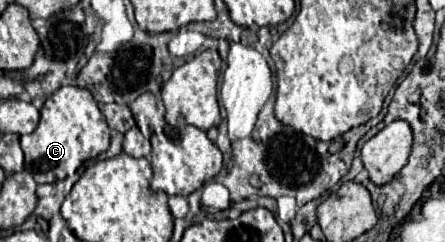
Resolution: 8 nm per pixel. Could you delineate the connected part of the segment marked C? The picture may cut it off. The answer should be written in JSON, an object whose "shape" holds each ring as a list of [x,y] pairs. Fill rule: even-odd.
{"shape":[[[61,87],[59,91],[49,95],[45,105],[41,107],[41,119],[39,119],[37,129],[33,133],[21,137],[21,149],[25,153],[25,169],[33,175],[37,185],[63,181],[67,175],[73,175],[87,159],[95,159],[97,155],[107,151],[109,139],[111,139],[111,131],[105,123],[103,113],[97,107],[97,101],[91,95],[91,91],[79,89],[79,87]]]}

